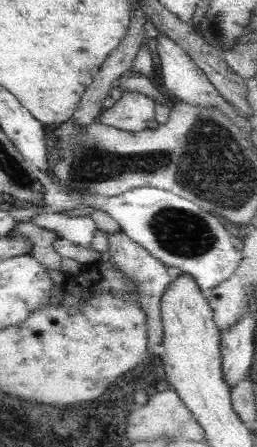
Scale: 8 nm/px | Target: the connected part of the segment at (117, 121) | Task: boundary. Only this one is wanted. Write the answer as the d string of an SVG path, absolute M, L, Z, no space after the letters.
M123 94L110 109L100 114L97 124L123 131L147 130L146 121L155 118L154 101L138 94Z

